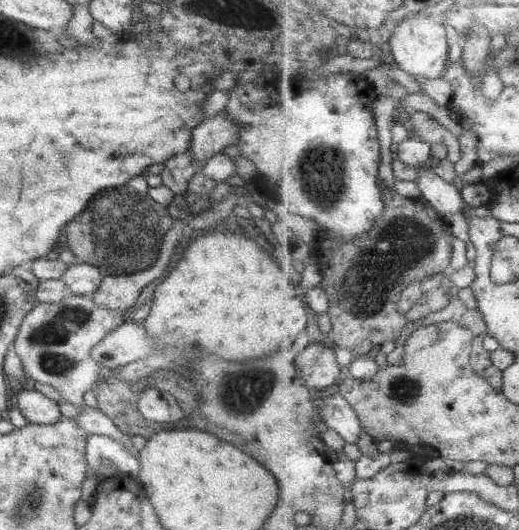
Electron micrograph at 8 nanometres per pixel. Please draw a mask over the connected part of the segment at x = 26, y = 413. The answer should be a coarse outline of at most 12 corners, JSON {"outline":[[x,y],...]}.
{"outline":[[18,390],[17,410],[28,423],[54,427],[57,403],[36,390]]}

